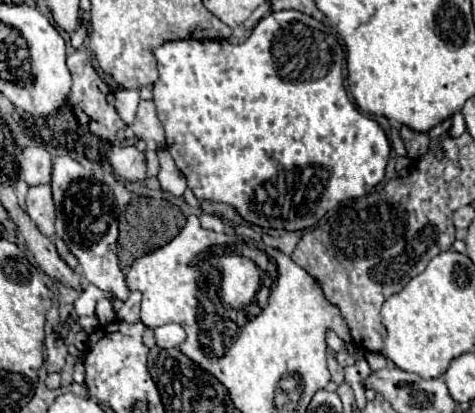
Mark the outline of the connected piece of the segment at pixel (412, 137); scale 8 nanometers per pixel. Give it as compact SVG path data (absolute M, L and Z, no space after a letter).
M401 126L401 138L405 142L407 148L407 156L415 162L419 160L423 154L427 154L427 146L429 146L429 134L421 134L421 132L413 132L407 126Z

